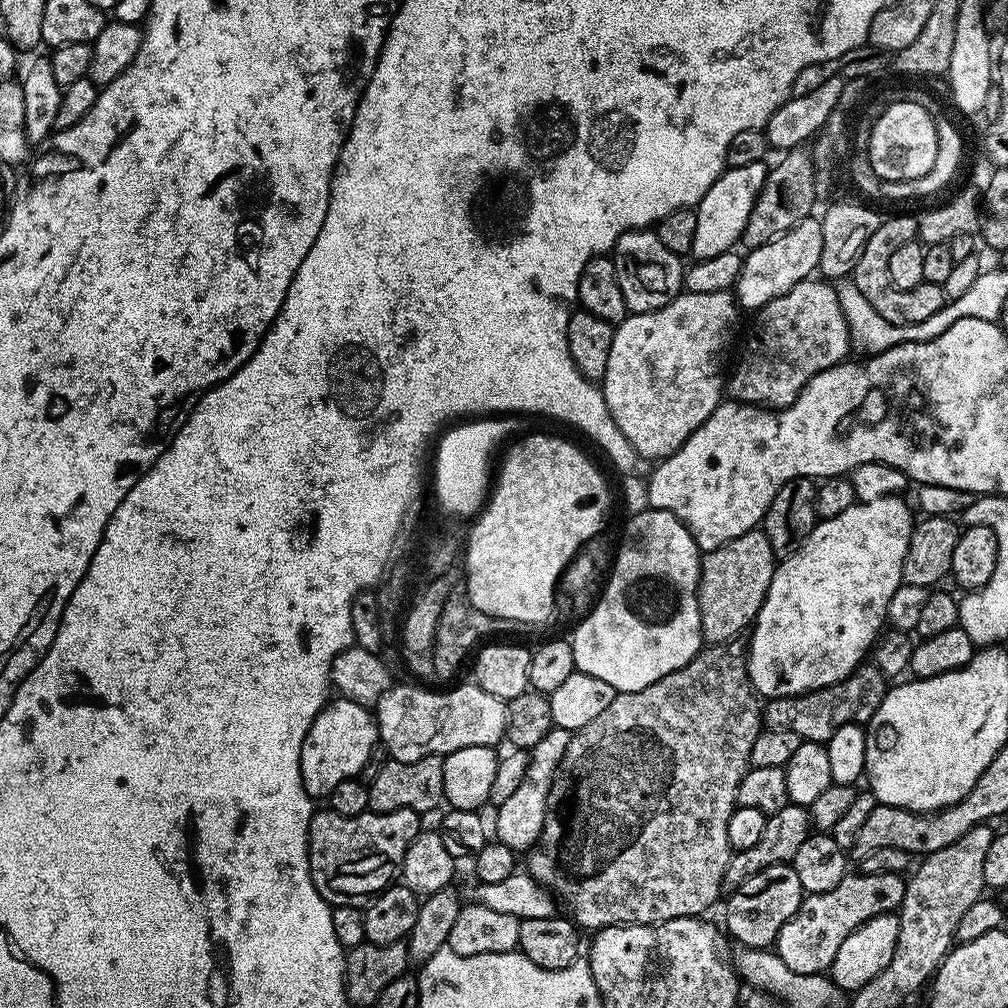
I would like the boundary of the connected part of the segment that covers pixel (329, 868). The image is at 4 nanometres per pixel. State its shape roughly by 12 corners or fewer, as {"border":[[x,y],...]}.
{"border":[[313,811],[312,883],[333,906],[399,877],[421,813]]}

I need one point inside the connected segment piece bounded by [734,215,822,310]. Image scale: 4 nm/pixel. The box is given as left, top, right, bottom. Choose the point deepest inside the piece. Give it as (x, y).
(772, 269)

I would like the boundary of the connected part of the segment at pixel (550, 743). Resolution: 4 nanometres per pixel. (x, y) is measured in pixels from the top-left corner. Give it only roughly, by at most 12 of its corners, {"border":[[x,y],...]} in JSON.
{"border":[[571,732],[530,749],[518,790],[495,809],[495,839],[517,854],[544,829],[552,778]]}

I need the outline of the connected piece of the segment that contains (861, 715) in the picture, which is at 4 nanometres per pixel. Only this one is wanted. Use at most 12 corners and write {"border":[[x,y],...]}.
{"border":[[875,666],[767,701],[767,727],[827,742],[867,725],[886,691]]}

